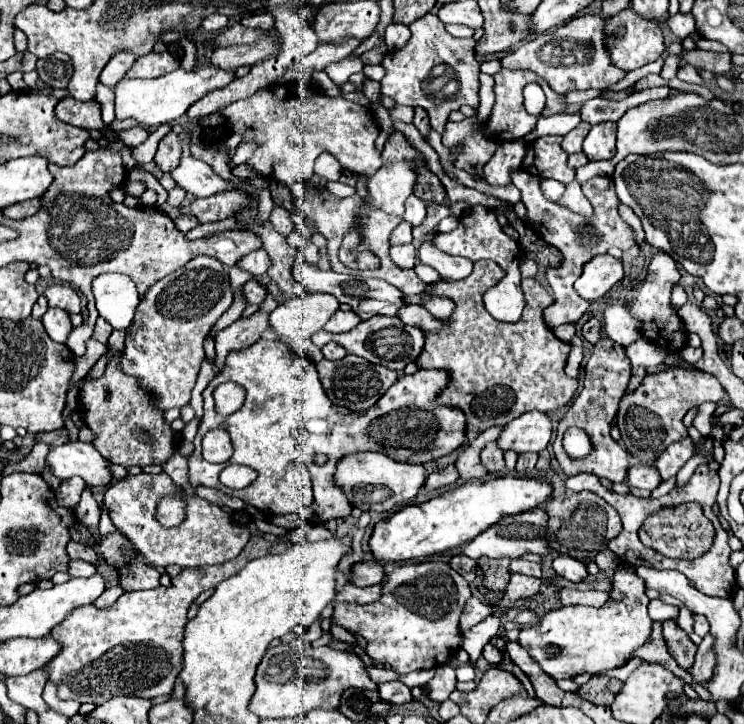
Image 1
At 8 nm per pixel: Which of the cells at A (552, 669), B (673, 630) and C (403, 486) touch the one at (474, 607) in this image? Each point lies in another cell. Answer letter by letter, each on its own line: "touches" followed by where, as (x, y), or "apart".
A: apart
B: apart
C: apart

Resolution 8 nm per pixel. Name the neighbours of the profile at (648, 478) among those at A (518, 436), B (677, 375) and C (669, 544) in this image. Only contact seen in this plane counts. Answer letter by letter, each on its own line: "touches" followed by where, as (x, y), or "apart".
A: apart
B: touches (642, 463)
C: apart

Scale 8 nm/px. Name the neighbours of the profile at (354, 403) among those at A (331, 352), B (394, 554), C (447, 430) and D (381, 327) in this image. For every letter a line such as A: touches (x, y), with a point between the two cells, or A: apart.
A: touches (335, 359)
B: apart
C: touches (342, 405)
D: touches (371, 361)

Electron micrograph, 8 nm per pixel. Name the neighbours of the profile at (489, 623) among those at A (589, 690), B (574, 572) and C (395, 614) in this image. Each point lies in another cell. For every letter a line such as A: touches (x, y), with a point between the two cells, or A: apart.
A: apart
B: apart
C: touches (460, 639)

